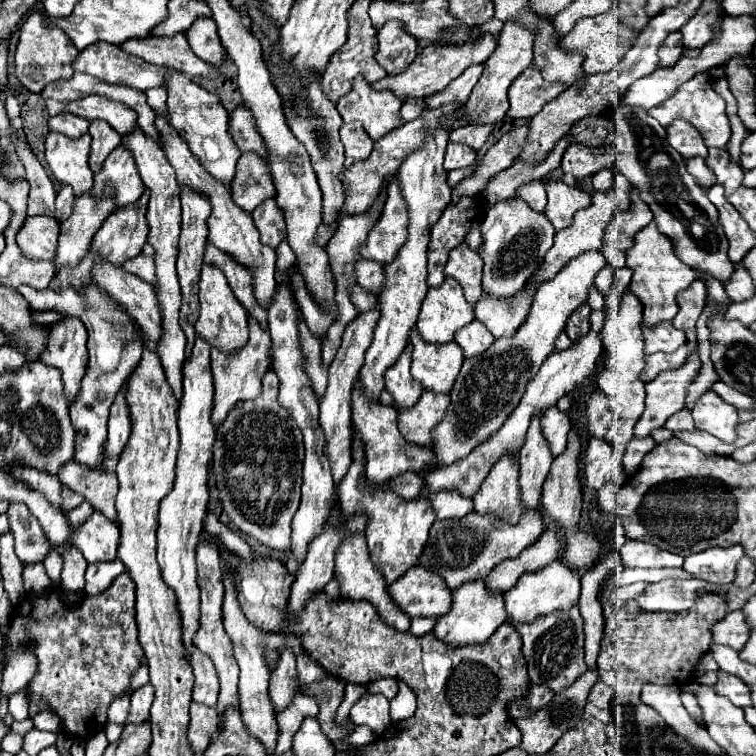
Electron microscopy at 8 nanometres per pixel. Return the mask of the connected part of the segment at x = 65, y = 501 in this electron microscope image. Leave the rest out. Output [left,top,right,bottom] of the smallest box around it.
[61,487,83,513]

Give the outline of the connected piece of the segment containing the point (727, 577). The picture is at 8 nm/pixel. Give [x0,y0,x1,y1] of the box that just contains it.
[683,545,745,585]

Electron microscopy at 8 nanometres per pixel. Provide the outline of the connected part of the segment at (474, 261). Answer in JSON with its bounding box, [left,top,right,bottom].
[445,243,483,305]

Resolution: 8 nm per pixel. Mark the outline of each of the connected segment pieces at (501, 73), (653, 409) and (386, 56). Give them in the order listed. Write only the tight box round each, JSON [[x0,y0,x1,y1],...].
[[465,21,535,125],[635,351,701,437],[375,23,417,75]]

